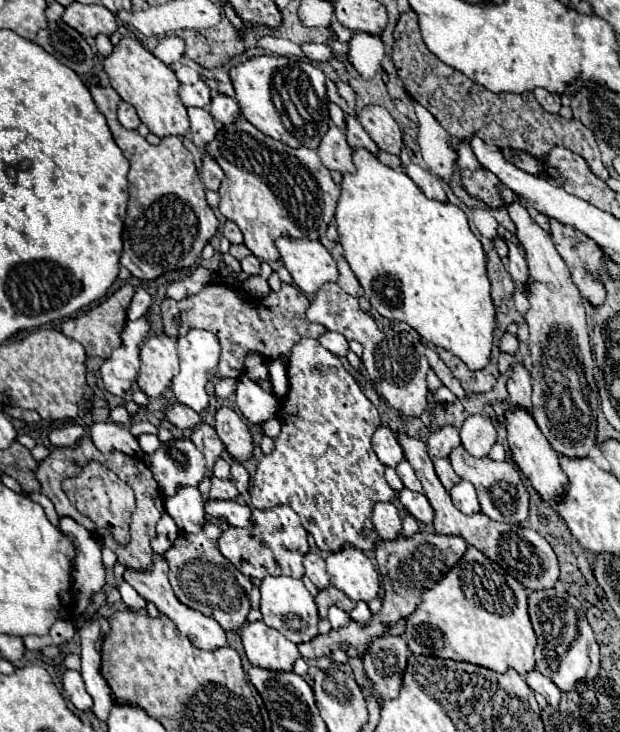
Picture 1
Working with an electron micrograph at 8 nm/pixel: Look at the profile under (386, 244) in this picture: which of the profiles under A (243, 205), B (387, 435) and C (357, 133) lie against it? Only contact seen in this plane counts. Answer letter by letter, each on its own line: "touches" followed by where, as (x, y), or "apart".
A: touches (337, 202)
B: apart
C: touches (366, 149)

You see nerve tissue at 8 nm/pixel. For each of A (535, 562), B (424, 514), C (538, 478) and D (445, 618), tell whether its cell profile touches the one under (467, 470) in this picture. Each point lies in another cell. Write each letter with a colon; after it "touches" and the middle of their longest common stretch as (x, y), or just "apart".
A: touches (499, 521)
B: apart
C: touches (518, 468)
D: apart

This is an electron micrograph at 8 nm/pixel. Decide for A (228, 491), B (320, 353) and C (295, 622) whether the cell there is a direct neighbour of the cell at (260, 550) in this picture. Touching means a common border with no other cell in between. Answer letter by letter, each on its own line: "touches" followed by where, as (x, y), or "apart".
A: apart
B: touches (291, 509)
C: touches (280, 575)

